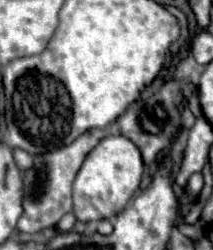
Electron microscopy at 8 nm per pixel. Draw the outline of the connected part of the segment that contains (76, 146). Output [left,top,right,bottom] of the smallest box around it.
[18,128,102,232]

